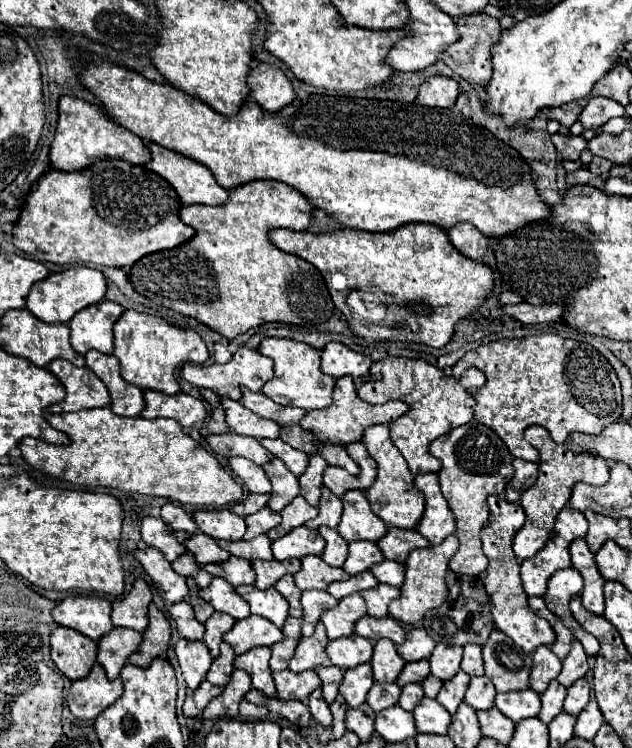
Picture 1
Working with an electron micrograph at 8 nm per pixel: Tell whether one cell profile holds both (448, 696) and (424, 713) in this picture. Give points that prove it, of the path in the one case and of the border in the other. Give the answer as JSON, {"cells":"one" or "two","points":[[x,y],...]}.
{"cells":"two","points":[[436,698],[436,700],[444,707],[444,710],[447,710],[452,716]]}

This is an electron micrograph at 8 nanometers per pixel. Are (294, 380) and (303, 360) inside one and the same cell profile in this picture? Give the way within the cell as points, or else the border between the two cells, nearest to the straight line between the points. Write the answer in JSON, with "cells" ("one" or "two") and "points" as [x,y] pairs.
{"cells":"one","points":[[294,370]]}

